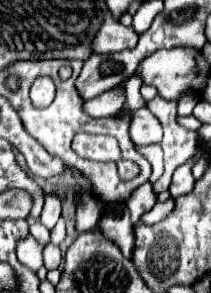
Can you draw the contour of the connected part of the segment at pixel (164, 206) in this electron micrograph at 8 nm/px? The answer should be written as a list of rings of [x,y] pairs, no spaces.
[[[169,197],[167,201],[157,201],[155,203],[155,207],[147,213],[147,215],[143,215],[141,217],[141,221],[143,223],[159,223],[159,221],[163,221],[165,217],[169,217],[171,213],[173,213],[173,209],[175,209],[175,199],[173,197]]]

